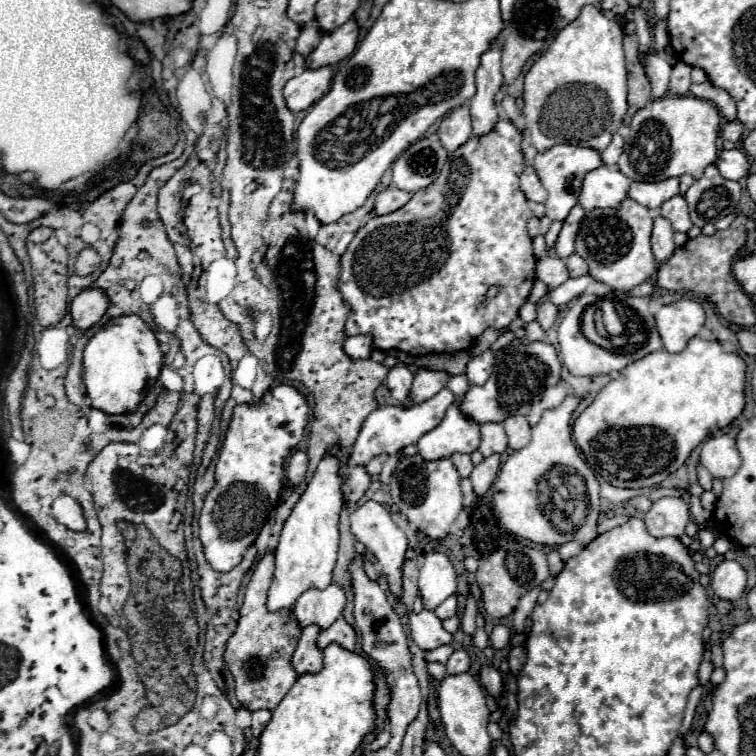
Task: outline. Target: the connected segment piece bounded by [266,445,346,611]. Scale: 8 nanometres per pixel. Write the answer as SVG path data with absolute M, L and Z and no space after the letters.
M332 447L324 453L314 477L310 479L306 491L294 505L290 517L284 523L280 543L276 547L276 571L268 593L268 611L280 611L294 607L300 593L310 587L324 589L332 583L332 571L338 553L338 523L340 511L344 507L344 477L340 475L340 447Z

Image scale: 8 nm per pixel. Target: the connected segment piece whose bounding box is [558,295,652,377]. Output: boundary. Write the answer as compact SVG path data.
M586 295L578 297L574 301L574 307L568 307L568 311L564 313L560 325L558 325L558 341L560 341L560 359L562 363L568 367L568 371L572 375L578 375L578 377L592 377L592 375L610 375L614 371L622 371L628 363L634 363L638 359L644 357L644 353L650 353L652 349L648 347L642 347L640 351L636 353L630 353L630 355L616 355L612 351L606 351L594 343L590 343L584 335L582 335L582 329L580 329L580 319L582 319L582 313L586 309Z

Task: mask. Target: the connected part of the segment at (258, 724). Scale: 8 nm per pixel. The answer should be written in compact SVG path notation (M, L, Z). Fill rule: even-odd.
M260 709L260 711L252 713L252 731L254 731L254 737L258 737L264 731L264 727L268 725L270 719L272 719L272 713L268 709Z

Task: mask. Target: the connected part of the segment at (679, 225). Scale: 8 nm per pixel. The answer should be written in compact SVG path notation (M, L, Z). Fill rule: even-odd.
M676 195L676 197L668 199L660 207L660 215L670 219L674 231L686 233L692 227L692 221L690 221L690 215L688 215L688 203L686 203L686 199L682 195Z

